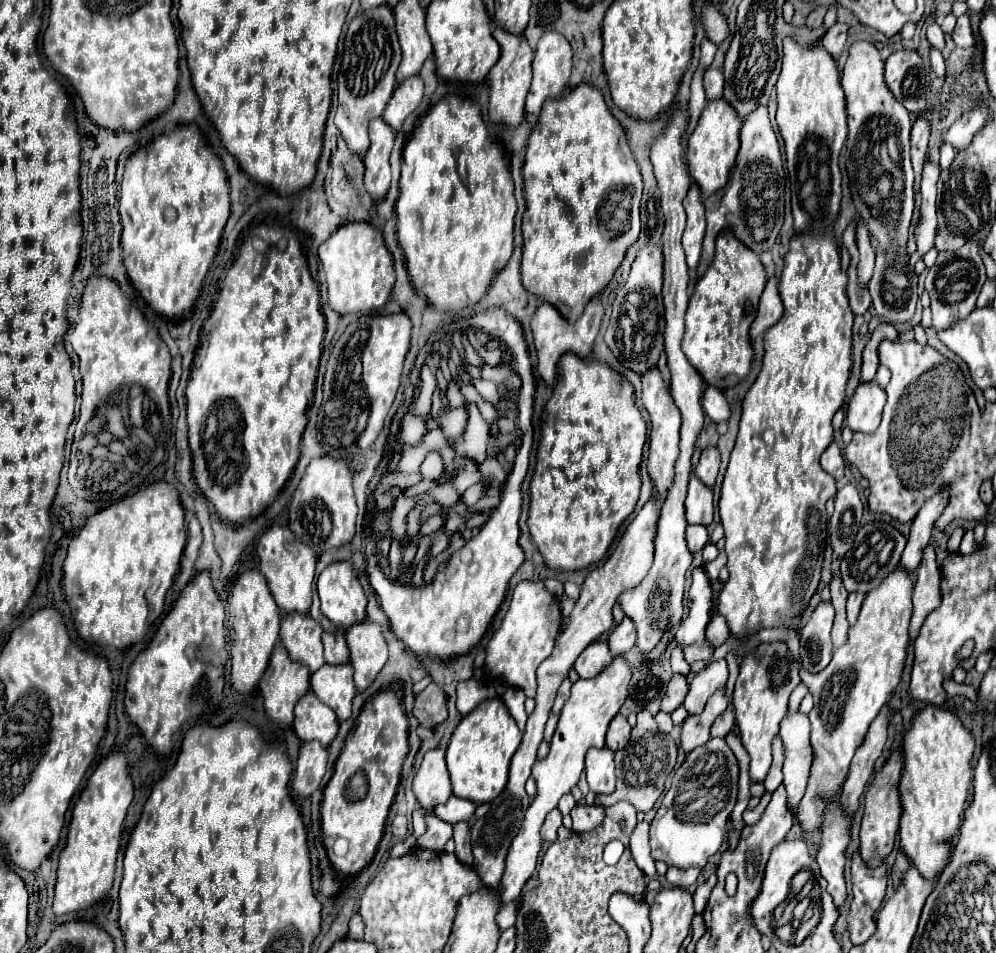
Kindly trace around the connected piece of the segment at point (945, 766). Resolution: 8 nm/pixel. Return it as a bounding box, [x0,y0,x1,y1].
[900,706,976,880]

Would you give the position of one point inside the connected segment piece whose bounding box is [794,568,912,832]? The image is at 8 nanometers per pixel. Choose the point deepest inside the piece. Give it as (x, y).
(848, 694)

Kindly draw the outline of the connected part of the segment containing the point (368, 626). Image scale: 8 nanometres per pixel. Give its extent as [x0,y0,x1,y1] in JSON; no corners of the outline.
[346,620,388,692]

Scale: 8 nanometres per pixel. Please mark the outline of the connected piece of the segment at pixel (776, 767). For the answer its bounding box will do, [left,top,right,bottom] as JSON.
[762,738,784,794]

